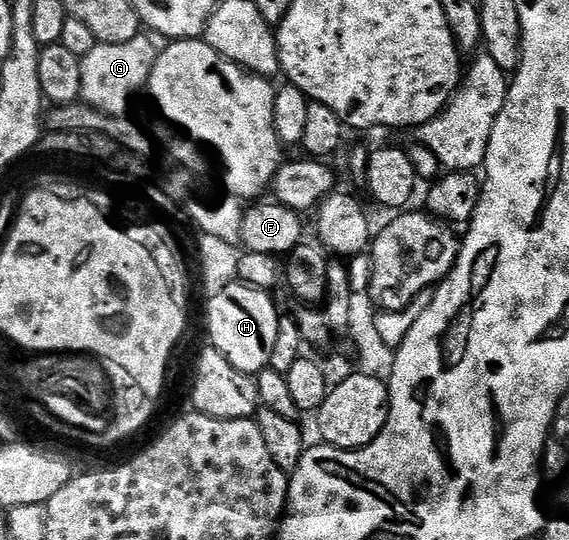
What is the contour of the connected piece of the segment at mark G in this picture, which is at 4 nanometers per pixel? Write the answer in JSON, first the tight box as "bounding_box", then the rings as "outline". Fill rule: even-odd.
{"bounding_box":[80,34,158,116],"outline":[[[147,34],[135,35],[130,41],[122,41],[122,45],[97,43],[90,53],[86,53],[80,61],[82,71],[82,89],[80,99],[95,111],[107,115],[127,116],[136,99],[136,94],[143,92],[148,86],[148,77],[156,63],[158,47],[155,47]]]}

